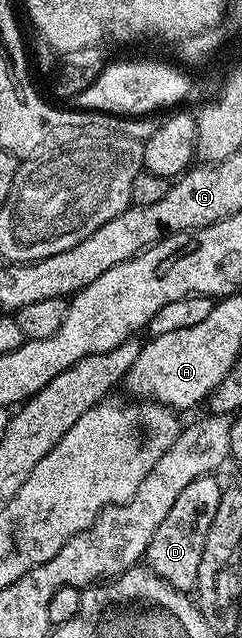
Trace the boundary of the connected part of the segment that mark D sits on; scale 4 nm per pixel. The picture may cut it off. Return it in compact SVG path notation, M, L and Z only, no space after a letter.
M213 474L202 475L176 497L172 509L168 509L168 517L160 521L160 529L156 529L144 556L145 566L178 591L193 592L198 582L200 553L204 553L204 540L224 490L223 484L218 484L214 478Z

